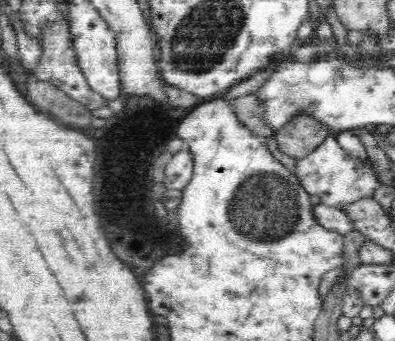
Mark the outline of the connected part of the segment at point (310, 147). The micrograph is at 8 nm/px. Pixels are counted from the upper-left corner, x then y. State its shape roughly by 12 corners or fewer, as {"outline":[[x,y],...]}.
{"outline":[[300,116],[274,133],[286,157],[300,160],[334,133]]}

